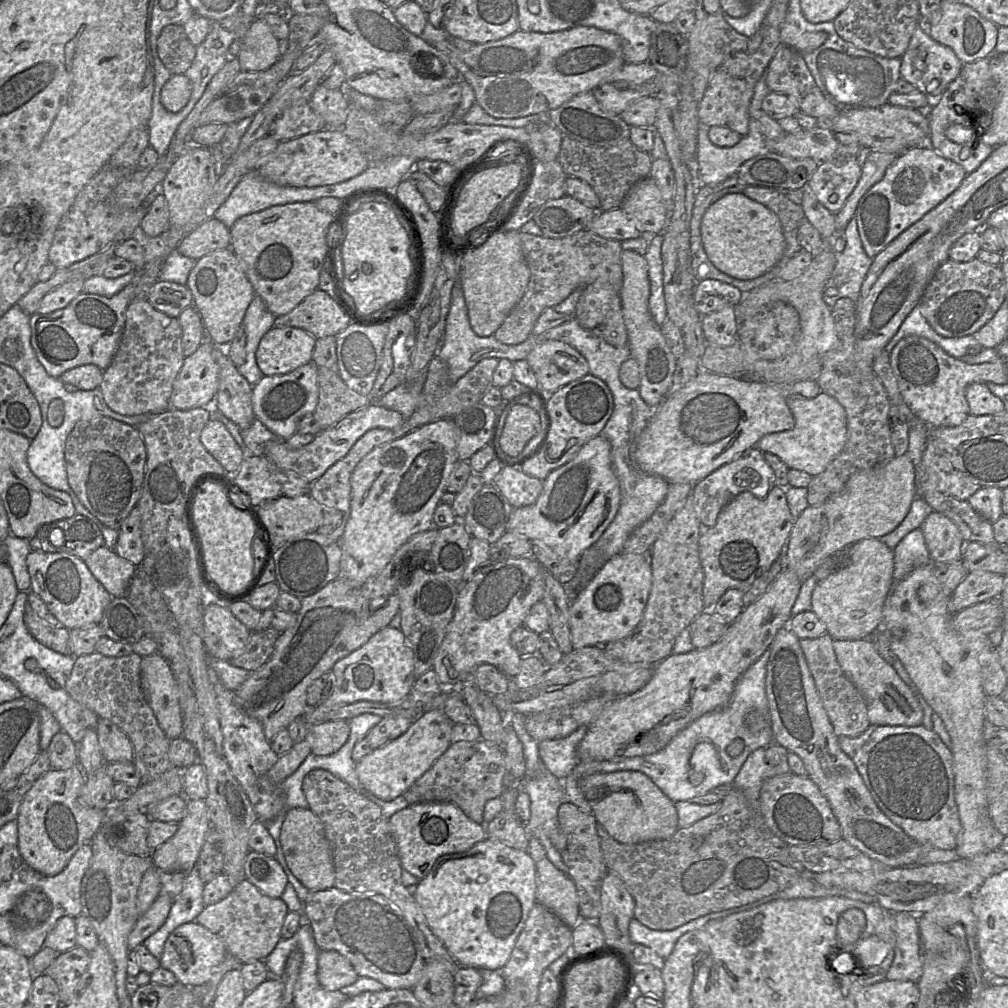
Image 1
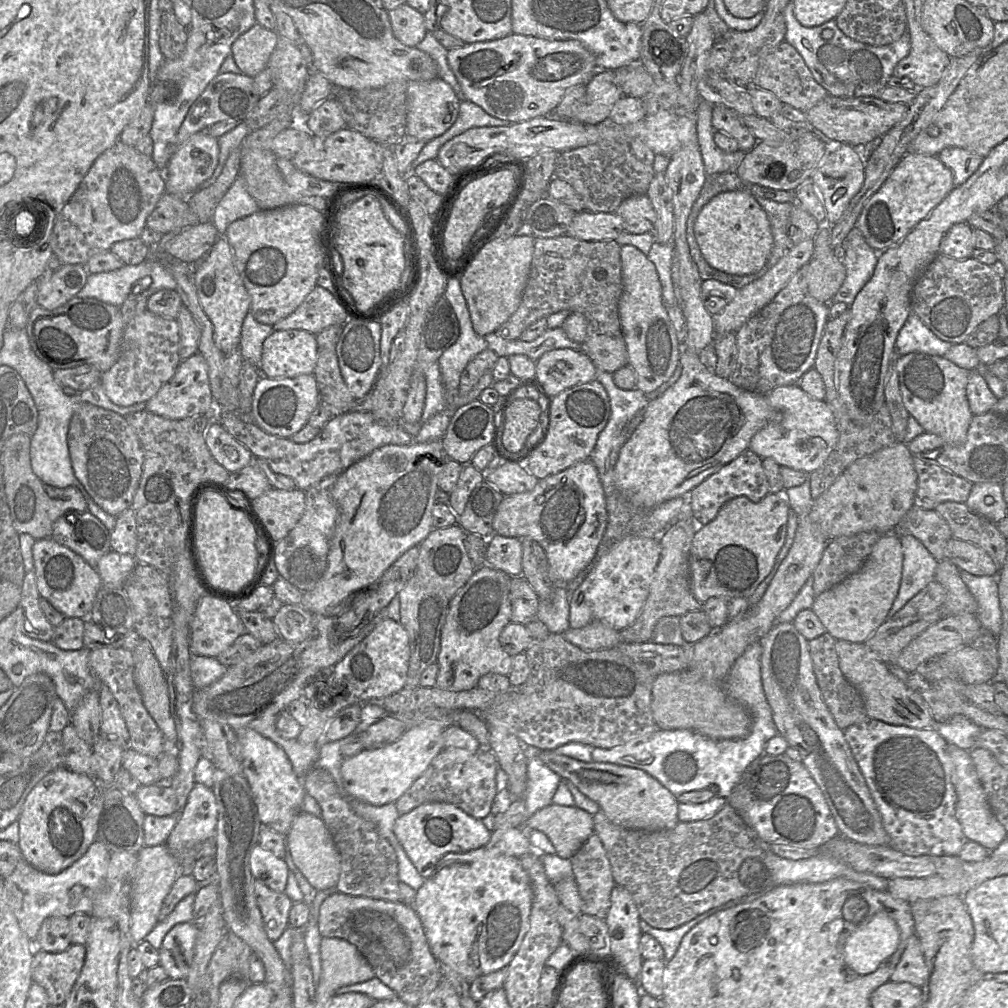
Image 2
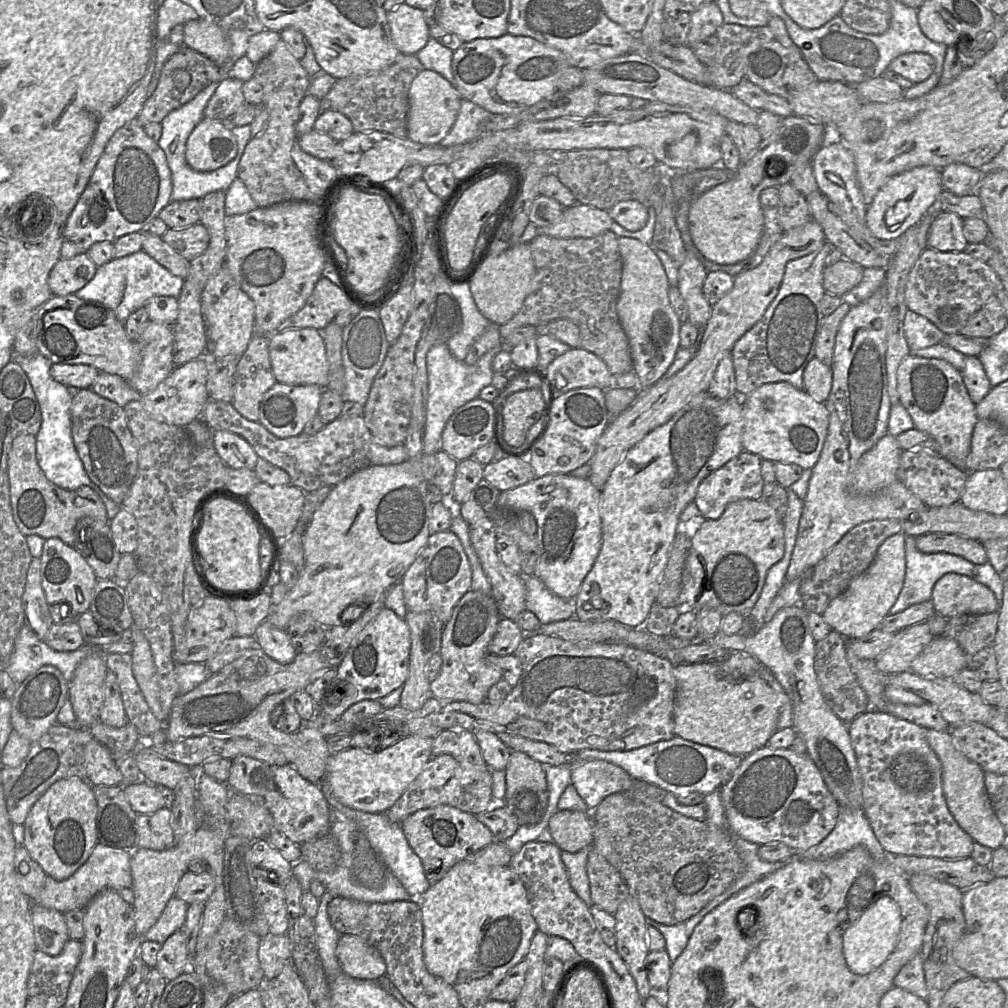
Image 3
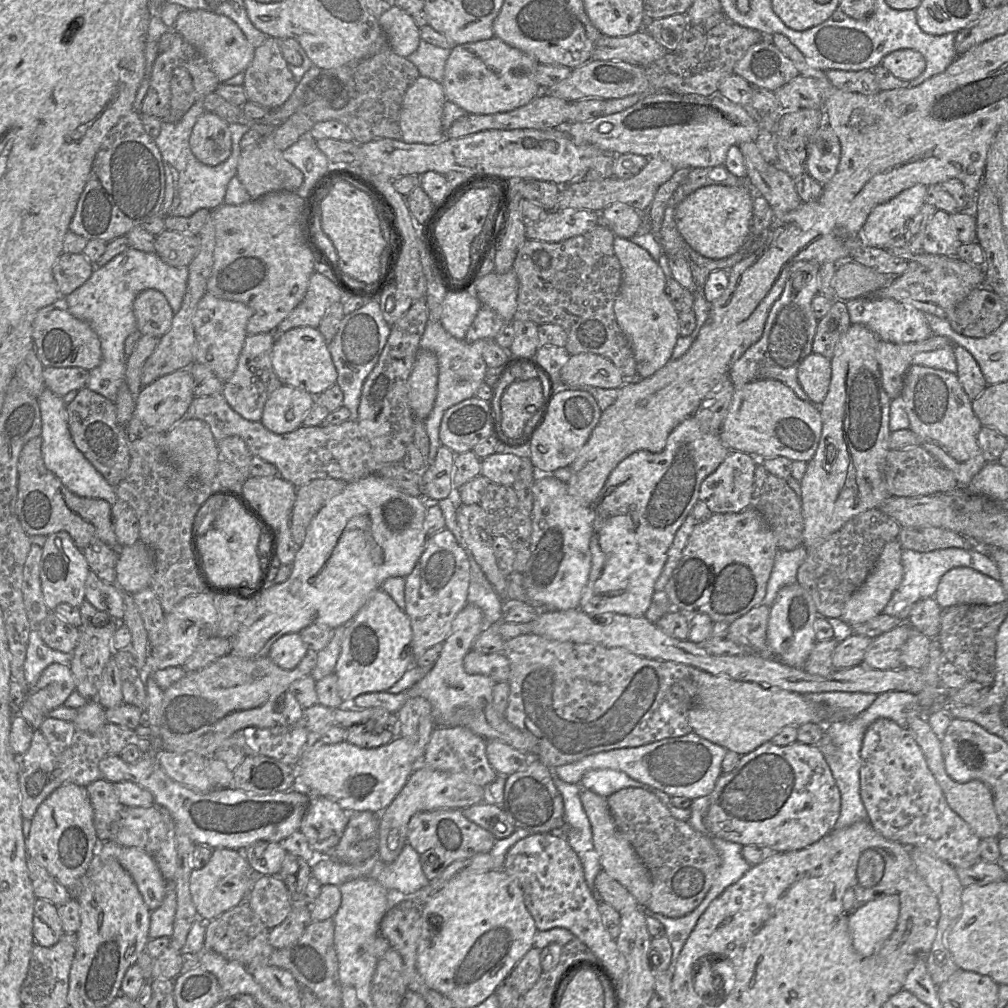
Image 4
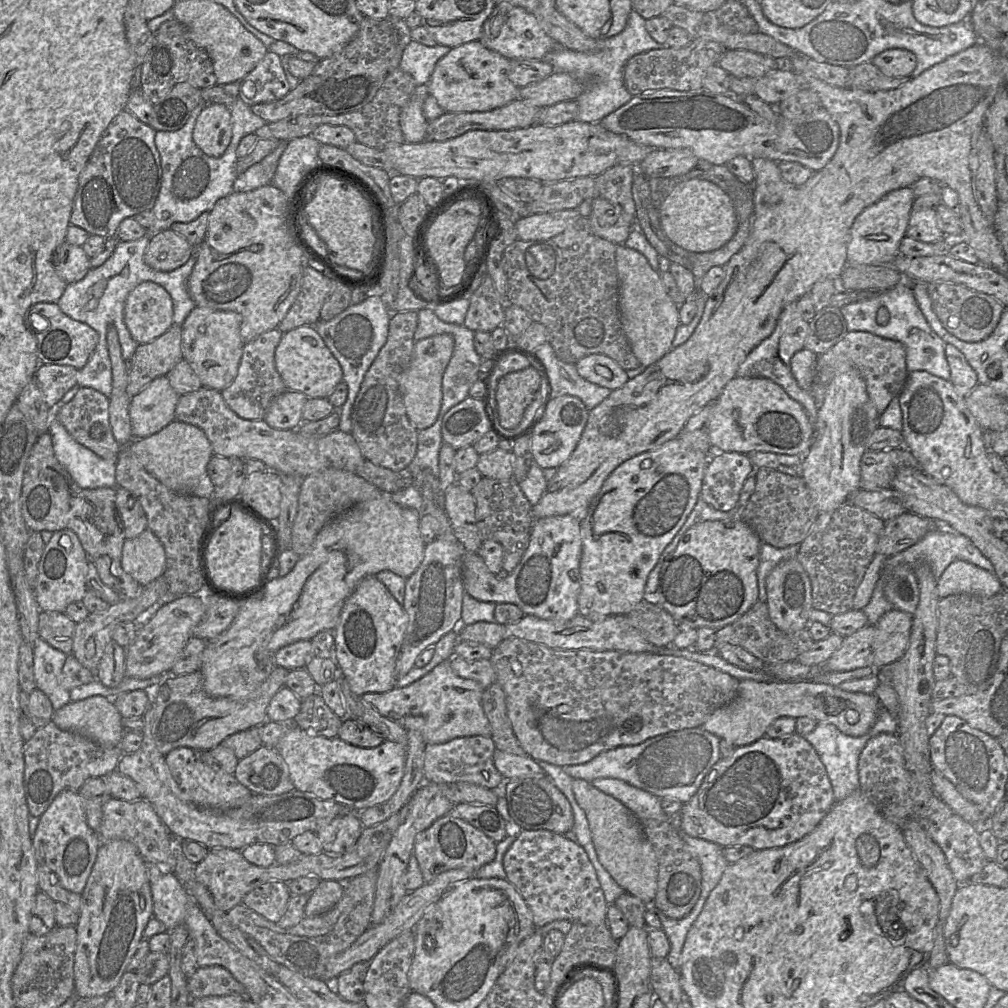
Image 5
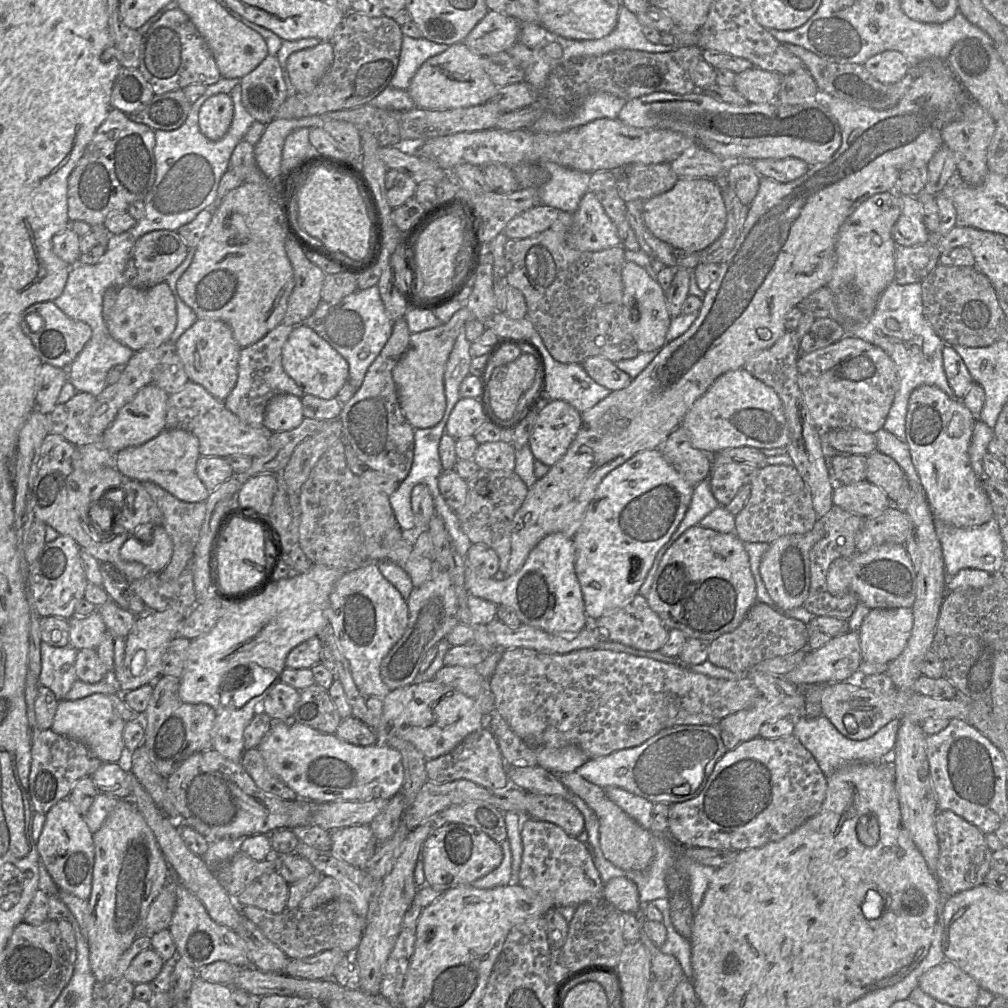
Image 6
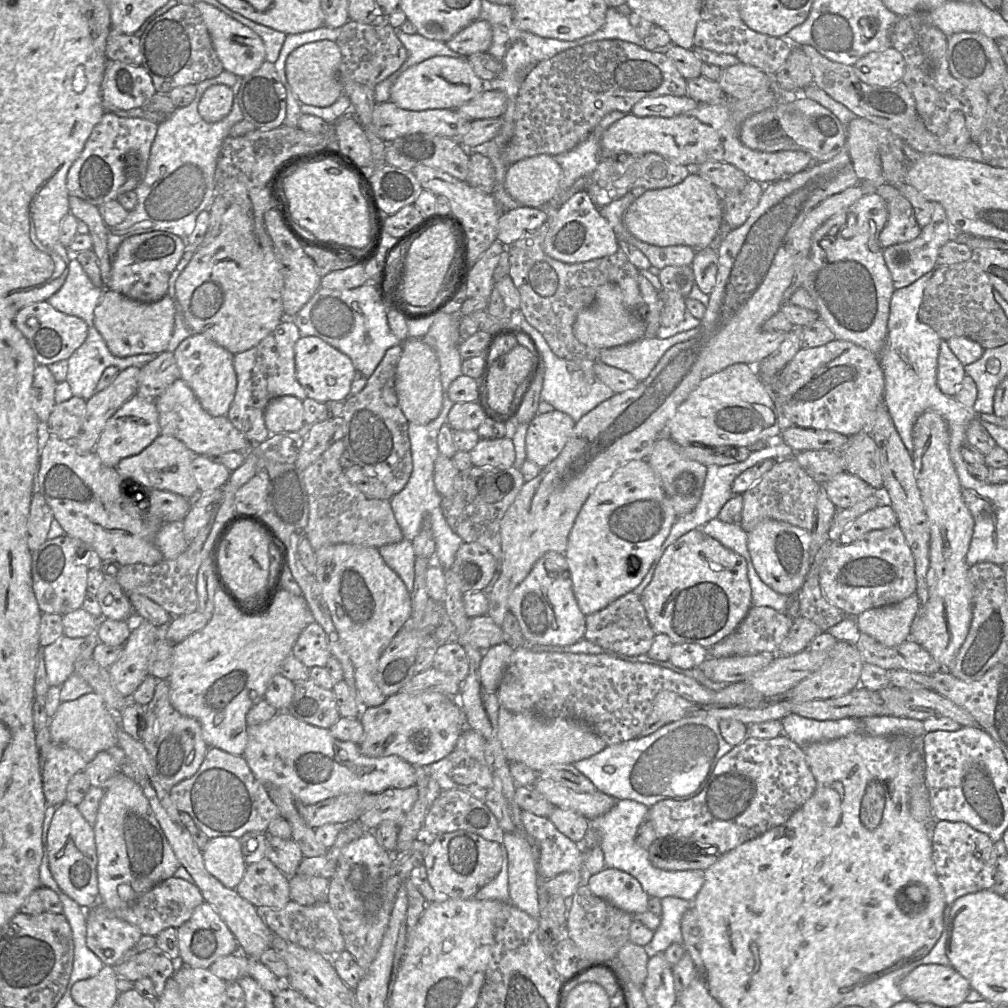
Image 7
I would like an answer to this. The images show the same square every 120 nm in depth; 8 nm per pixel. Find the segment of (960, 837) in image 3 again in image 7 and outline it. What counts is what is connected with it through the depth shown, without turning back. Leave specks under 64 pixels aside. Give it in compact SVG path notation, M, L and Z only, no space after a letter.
M935 821L931 841L936 875L947 905L966 894L992 888L999 856L989 836L964 822Z

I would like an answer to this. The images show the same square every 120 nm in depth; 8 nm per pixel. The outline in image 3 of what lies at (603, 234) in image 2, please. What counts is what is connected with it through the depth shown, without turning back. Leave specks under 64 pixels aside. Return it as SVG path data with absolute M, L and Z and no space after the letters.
M576 203L564 208L558 221L539 233L555 238L591 238L610 230L613 222L608 210Z

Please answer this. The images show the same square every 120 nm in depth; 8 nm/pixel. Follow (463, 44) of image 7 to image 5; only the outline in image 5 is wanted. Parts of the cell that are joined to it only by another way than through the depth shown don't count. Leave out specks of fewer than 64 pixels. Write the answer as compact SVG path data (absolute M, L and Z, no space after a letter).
M507 2L496 4L482 27L479 41L489 50L507 59L543 60L556 47L556 42L542 29L537 19L522 7Z

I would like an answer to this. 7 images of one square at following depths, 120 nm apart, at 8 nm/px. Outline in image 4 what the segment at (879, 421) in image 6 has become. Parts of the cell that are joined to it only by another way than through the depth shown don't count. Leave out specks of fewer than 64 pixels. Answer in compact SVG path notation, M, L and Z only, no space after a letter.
M932 335L930 338L904 344L879 340L876 347L876 359L879 364L885 392L891 400L902 395L906 373L912 365L915 354L933 351L952 345L945 336Z

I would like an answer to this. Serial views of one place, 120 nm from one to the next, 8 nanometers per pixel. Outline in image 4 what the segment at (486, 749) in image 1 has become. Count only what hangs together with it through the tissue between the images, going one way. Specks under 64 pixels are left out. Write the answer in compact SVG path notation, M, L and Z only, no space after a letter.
M418 764L408 781L396 795L389 806L380 813L378 827L378 856L386 863L393 862L407 843L408 823L419 812L438 809L459 809L487 801L489 787L476 785L462 775L432 769L424 764Z

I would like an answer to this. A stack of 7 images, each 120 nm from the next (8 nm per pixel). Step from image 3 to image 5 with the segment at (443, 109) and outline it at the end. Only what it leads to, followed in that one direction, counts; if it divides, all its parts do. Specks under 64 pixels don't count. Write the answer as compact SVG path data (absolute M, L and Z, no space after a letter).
M427 85L416 86L400 114L399 123L405 142L420 143L427 138L428 121L423 114L423 103L428 95Z

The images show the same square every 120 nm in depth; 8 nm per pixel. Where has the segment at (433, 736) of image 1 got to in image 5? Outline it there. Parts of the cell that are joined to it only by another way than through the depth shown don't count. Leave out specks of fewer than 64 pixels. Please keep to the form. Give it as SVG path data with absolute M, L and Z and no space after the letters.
M298 726L283 736L275 749L288 765L295 789L311 793L321 800L335 801L356 812L390 799L401 783L406 765L406 749L396 742L383 741L377 747L363 748L351 745L338 737L314 735Z

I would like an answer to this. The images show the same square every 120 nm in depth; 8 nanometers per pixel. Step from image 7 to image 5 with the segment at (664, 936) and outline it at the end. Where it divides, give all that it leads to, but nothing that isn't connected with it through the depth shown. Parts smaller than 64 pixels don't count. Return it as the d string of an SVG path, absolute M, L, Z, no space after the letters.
M699 901L696 909L692 909L688 915L682 919L672 919L667 917L661 910L659 910L654 902L647 905L647 910L654 912L660 919L662 924L662 929L664 930L668 940L670 942L670 951L666 957L671 966L679 971L680 968L680 955L682 948L690 930L692 924L702 911L705 903L704 901Z

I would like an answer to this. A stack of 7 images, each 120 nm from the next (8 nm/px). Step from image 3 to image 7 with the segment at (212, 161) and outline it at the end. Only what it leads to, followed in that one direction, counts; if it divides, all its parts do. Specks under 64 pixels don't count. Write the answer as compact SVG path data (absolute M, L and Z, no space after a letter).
M215 84L203 93L198 104L198 113L205 122L217 123L228 115L232 103L231 88L224 84Z

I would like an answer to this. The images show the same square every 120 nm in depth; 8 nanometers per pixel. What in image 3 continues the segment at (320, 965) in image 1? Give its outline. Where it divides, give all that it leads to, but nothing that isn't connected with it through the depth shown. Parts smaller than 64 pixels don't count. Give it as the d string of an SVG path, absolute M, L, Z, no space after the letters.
M341 934L336 957L343 972L353 978L377 980L385 975L386 964L379 951L358 936Z

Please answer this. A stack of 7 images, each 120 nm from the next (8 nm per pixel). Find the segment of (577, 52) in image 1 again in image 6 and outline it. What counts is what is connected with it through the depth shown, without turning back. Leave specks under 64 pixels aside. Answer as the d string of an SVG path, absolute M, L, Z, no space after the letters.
M464 42L453 44L443 53L428 59L419 68L407 92L416 107L427 110L448 110L485 104L499 87L484 70L483 57L473 53Z

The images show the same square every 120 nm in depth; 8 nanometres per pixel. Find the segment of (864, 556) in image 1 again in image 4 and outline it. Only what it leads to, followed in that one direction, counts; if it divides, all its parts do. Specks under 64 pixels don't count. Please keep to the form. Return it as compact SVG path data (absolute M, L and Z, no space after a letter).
M897 539L888 542L864 583L846 601L841 619L851 627L864 623L882 613L903 578L902 547Z

